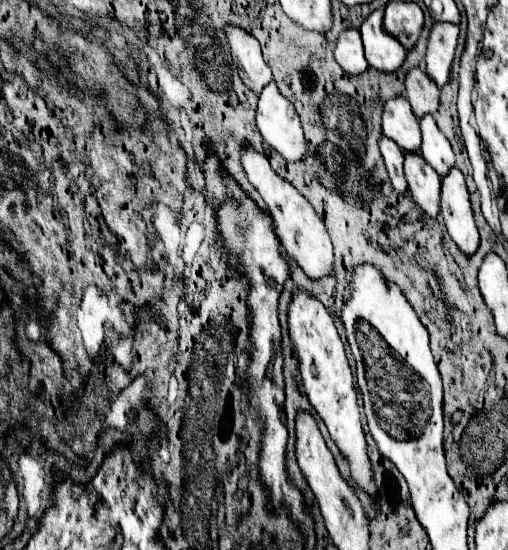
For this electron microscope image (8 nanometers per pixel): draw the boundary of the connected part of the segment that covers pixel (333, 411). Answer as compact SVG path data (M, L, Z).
M297 292L289 304L289 334L291 334L291 340L299 354L301 378L303 378L305 394L307 394L311 406L325 422L341 456L349 464L351 480L377 504L379 492L375 488L373 466L367 456L367 442L365 442L365 434L363 434L353 374L351 374L349 360L345 356L345 348L335 330L331 314L317 298L313 298L305 292Z

